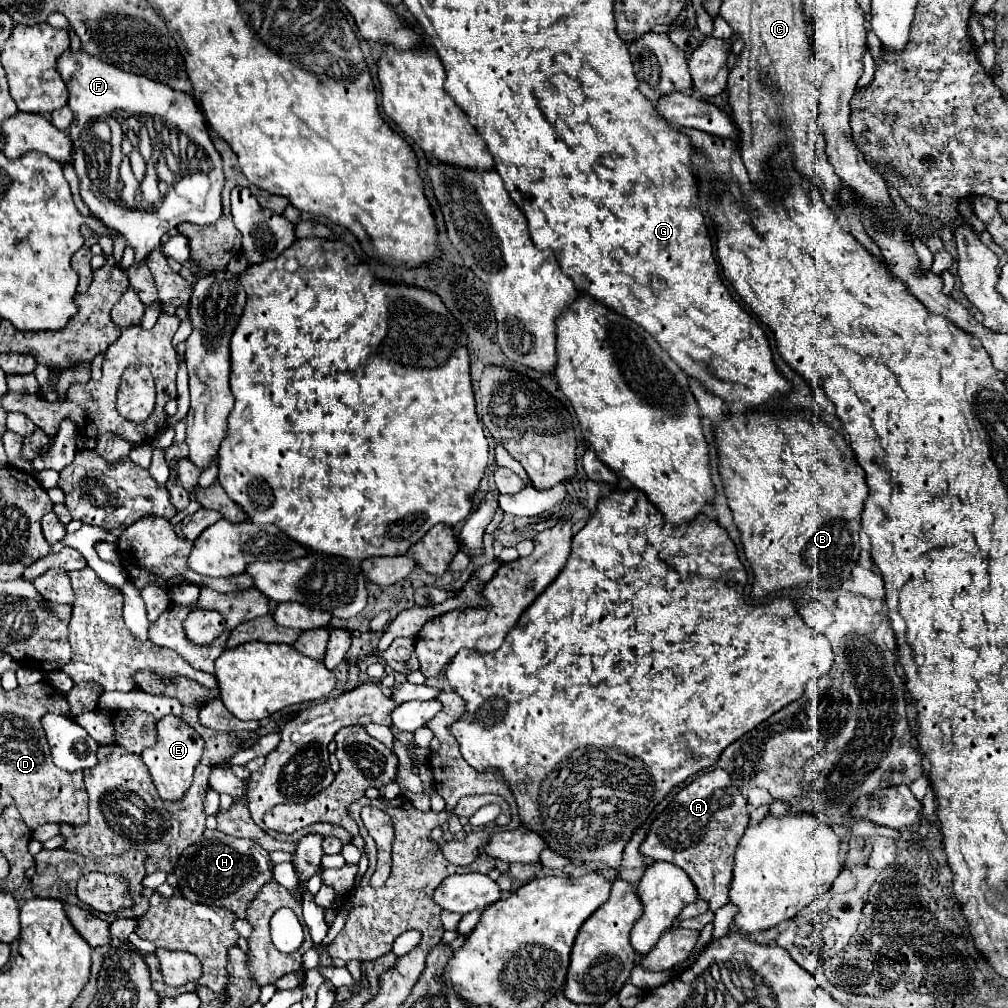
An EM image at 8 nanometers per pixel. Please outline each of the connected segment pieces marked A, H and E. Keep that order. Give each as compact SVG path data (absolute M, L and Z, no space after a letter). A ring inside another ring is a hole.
M715 767L697 775L671 799L665 811L651 823L639 849L653 861L669 861L681 867L695 883L699 897L709 901L711 911L717 911L729 901L727 893L733 877L733 855L747 825L747 799L731 783L729 773Z
M207 829L195 845L183 851L175 873L179 877L179 891L185 899L227 907L237 913L239 919L245 919L247 905L251 905L255 893L259 893L267 881L273 881L273 861L263 847L255 845L255 841L237 839L217 829Z
M175 715L161 717L155 723L155 729L157 729L157 741L153 747L147 747L141 753L141 757L151 771L159 797L165 801L177 801L183 797L183 793L189 789L193 781L193 771L199 765L201 753L203 753L203 737L191 725L187 725L181 717L175 717Z

